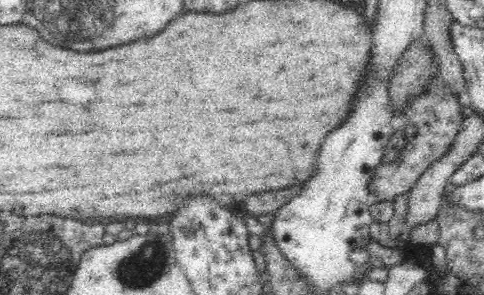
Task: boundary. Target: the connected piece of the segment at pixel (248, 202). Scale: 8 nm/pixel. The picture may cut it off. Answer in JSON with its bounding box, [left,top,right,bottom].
[242,185,302,216]

